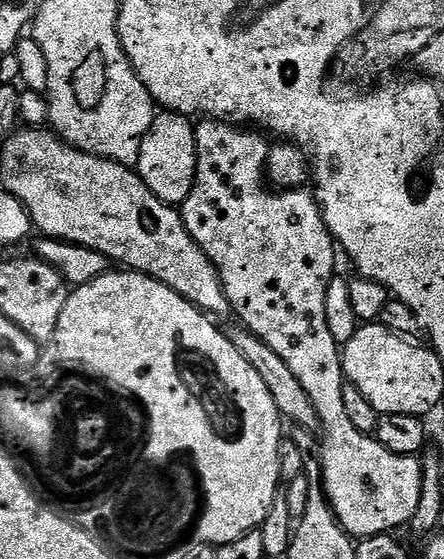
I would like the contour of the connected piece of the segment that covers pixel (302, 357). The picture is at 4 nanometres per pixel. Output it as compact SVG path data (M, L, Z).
M204 118L196 126L197 169L195 170L195 184L189 193L189 197L181 205L183 223L189 229L193 241L197 241L197 245L201 245L201 249L207 254L209 261L213 261L213 265L223 282L225 297L229 297L231 302L234 318L239 318L236 320L242 326L253 332L261 341L265 341L265 345L269 345L269 349L273 349L273 353L277 353L277 357L281 357L281 361L285 361L285 365L289 365L289 369L296 375L297 381L301 381L301 386L305 389L305 393L309 393L309 401L313 401L313 409L317 409L319 426L322 431L321 462L323 465L323 482L321 486L327 492L327 500L330 501L331 508L335 510L335 516L343 530L359 541L365 540L371 535L398 532L398 527L406 528L411 522L413 513L417 513L417 501L421 501L422 462L413 455L389 453L389 449L385 449L385 445L381 445L374 435L361 433L361 429L357 429L357 425L353 425L353 421L349 421L349 413L345 410L345 393L343 392L345 376L343 374L341 344L333 337L333 333L329 333L329 321L325 321L325 293L329 289L332 279L336 278L337 275L337 271L335 271L337 244L325 225L323 210L319 207L319 200L315 198L310 190L281 191L269 189L268 184L265 182L269 143L268 140L265 141L262 137L264 138L258 130L248 129L246 126L236 125L230 121Z

